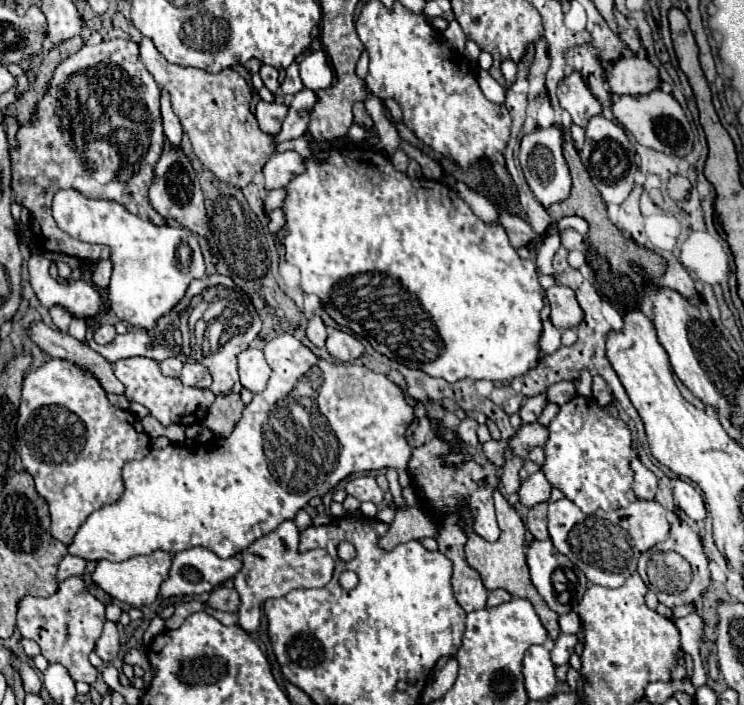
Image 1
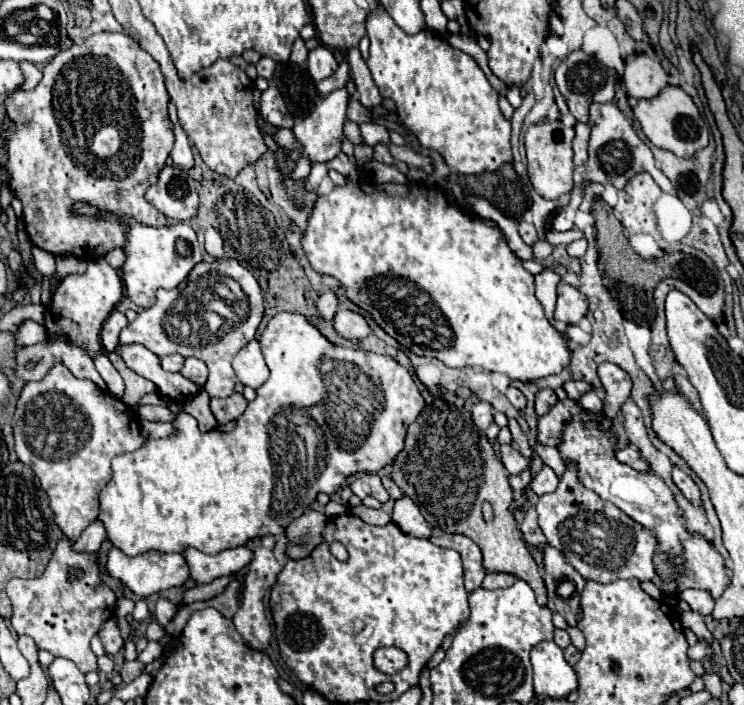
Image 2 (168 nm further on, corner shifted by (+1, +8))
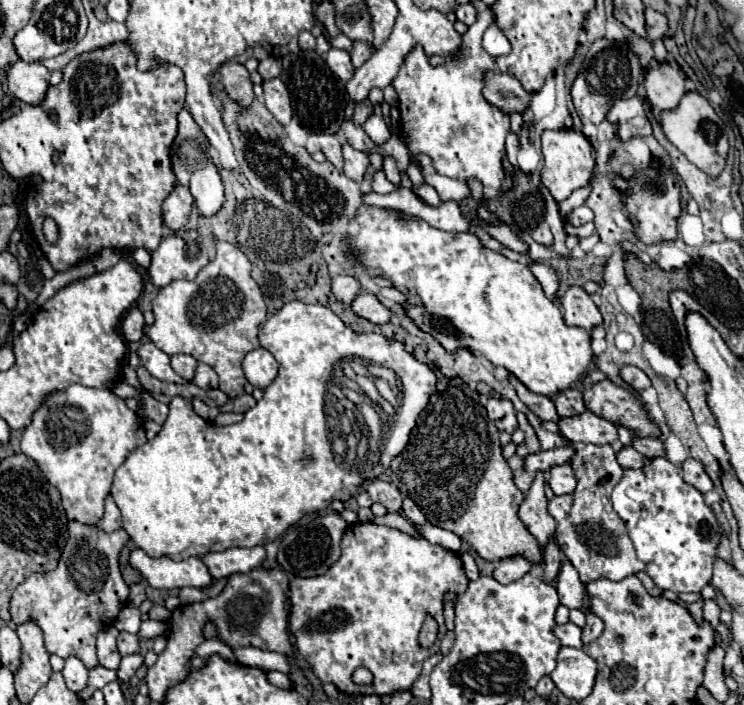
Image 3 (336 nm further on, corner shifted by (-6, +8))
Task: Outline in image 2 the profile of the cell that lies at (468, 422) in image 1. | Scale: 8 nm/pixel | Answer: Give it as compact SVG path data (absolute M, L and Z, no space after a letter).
M477 402L477 404L473 406L471 414L473 414L473 424L475 424L481 432L485 432L487 426L493 422L493 408L491 408L491 404L487 404L487 402Z

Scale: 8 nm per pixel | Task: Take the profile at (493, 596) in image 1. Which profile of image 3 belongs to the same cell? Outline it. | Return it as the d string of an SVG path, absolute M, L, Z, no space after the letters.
M510 556L502 558L494 570L494 578L500 584L510 584L514 580L520 580L524 574L528 574L532 564L524 556Z

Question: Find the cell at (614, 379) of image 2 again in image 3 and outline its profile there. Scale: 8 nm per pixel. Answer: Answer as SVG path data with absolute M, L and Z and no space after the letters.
M624 366L624 368L622 368L622 378L624 378L624 382L628 382L636 392L652 386L650 378L648 378L640 368L636 368L636 366Z

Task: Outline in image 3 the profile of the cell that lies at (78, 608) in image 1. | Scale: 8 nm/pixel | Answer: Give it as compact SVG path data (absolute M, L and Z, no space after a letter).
M68 522L68 542L62 558L52 572L32 574L12 592L10 614L14 624L36 620L44 632L44 644L50 654L62 658L76 656L86 668L98 666L96 636L104 626L114 624L120 610L128 604L130 586L120 574L120 550L128 542L128 534L120 528L116 532L102 532L96 524Z

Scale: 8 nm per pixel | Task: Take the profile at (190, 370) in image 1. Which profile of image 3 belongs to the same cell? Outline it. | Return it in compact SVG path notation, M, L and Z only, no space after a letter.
M198 364L194 384L208 390L208 388L218 388L218 374L208 366L208 364Z

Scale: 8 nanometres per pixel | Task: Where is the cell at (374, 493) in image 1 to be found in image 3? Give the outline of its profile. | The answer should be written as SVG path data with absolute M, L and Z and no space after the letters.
M372 480L366 488L366 492L370 494L370 498L374 502L380 502L388 508L388 512L398 512L402 510L402 494L398 492L398 488L390 482L382 482L382 480Z

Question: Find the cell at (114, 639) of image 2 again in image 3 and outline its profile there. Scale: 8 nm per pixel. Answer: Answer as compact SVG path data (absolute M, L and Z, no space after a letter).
M122 632L118 636L118 650L122 656L128 656L128 654L136 654L140 652L140 638L138 634L130 634L130 632Z

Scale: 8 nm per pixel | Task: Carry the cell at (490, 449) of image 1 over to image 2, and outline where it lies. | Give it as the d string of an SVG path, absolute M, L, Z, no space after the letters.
M501 444L501 462L509 470L509 474L517 474L529 466L529 460L525 460L517 450L513 450L509 444Z

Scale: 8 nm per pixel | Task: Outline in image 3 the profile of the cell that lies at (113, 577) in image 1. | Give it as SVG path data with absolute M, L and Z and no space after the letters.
M136 548L130 554L130 564L142 572L154 588L208 588L212 584L212 576L206 564L200 558L186 558L182 562L170 558L150 558L144 550Z

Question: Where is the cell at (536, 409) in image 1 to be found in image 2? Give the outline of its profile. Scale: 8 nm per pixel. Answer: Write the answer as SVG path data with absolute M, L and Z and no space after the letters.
M549 388L539 390L537 396L535 396L535 412L537 412L537 416L543 416L555 402L557 402L557 396L555 396L553 390L549 390Z

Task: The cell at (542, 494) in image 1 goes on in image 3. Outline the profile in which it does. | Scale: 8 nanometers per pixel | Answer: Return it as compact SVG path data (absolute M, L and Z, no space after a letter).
M562 464L550 470L548 484L554 490L554 494L572 494L576 490L576 476L570 464Z

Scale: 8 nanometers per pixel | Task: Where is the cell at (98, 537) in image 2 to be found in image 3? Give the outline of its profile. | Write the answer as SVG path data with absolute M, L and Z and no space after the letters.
M108 494L106 496L106 512L102 516L102 520L98 522L98 528L102 528L104 532L114 532L122 526L122 516L120 516L120 510L114 502L114 498Z

